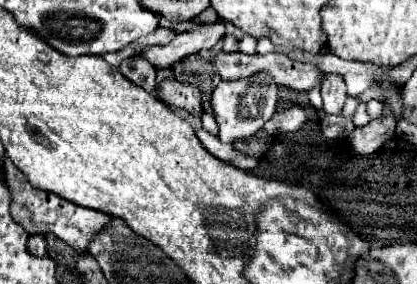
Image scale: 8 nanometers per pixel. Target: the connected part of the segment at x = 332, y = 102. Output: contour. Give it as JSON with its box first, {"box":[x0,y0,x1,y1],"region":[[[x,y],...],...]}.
{"box":[321,73,347,115],"region":[[[337,73],[323,75],[321,95],[323,95],[323,109],[325,109],[325,113],[339,115],[341,109],[343,109],[345,97],[347,97],[347,87],[345,87],[343,75],[337,75]]]}

